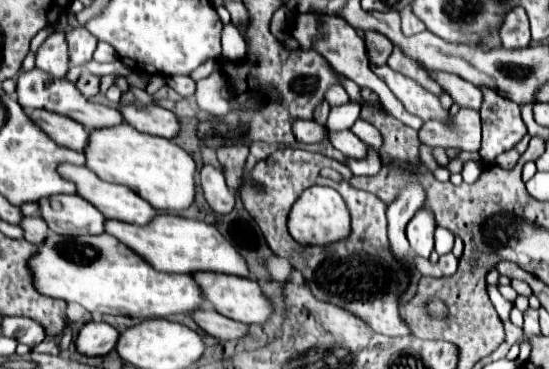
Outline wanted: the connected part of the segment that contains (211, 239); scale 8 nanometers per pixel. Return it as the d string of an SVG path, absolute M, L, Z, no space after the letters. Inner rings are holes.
M169 213L155 215L147 225L133 225L115 219L105 221L105 233L117 237L123 245L127 245L133 253L139 253L143 261L155 265L165 273L197 273L197 271L215 271L227 275L247 277L249 271L245 269L245 259L221 237L221 233L203 221L185 219Z

